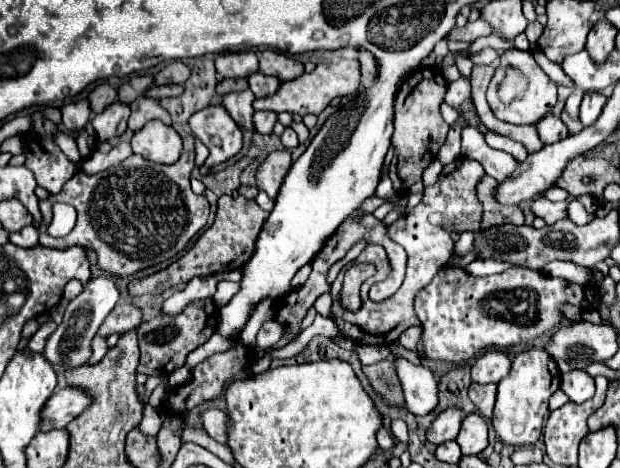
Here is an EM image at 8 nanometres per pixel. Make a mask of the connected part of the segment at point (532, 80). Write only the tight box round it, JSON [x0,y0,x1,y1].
[487,47,557,125]

